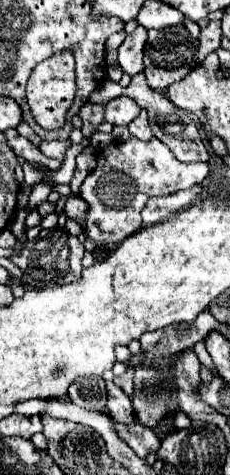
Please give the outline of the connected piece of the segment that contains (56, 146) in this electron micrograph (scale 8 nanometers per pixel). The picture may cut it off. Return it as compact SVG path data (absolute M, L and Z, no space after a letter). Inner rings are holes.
M61 139L43 141L43 143L39 145L39 149L41 149L41 153L43 153L45 157L55 157L55 159L59 159L59 161L65 159L65 151L67 151L69 147L71 147L71 141L69 141L69 139L65 139L65 141L61 141Z

